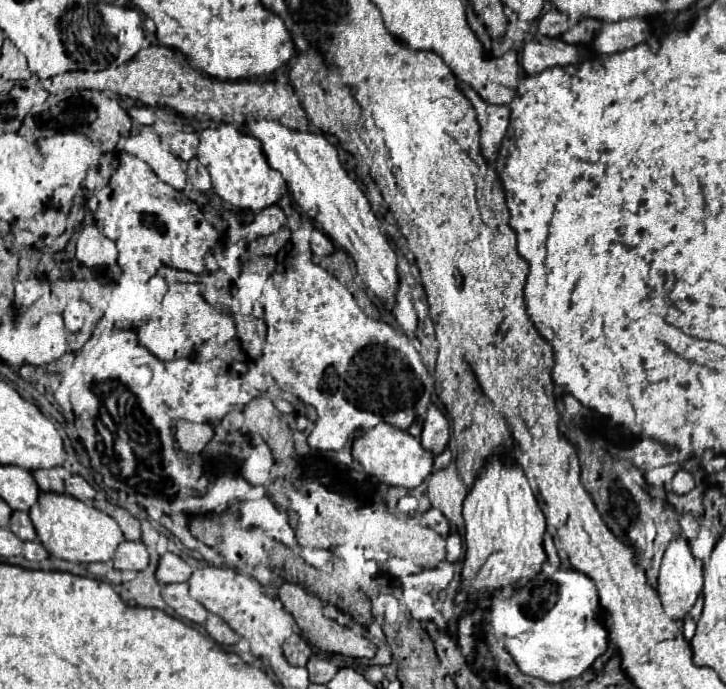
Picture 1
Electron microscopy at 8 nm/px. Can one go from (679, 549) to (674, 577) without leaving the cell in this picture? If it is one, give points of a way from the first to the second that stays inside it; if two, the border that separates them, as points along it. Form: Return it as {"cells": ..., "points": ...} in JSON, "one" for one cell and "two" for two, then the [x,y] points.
{"cells":"one","points":[[676,573]]}

